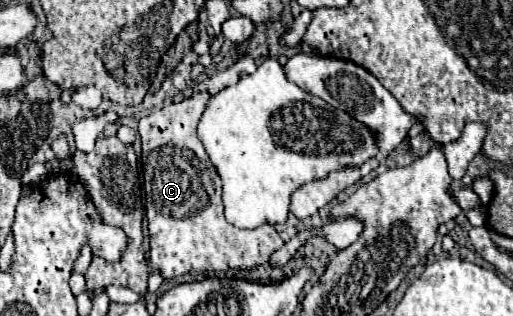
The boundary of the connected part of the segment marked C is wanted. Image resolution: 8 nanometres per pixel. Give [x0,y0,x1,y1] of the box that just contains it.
[139,92,283,280]

